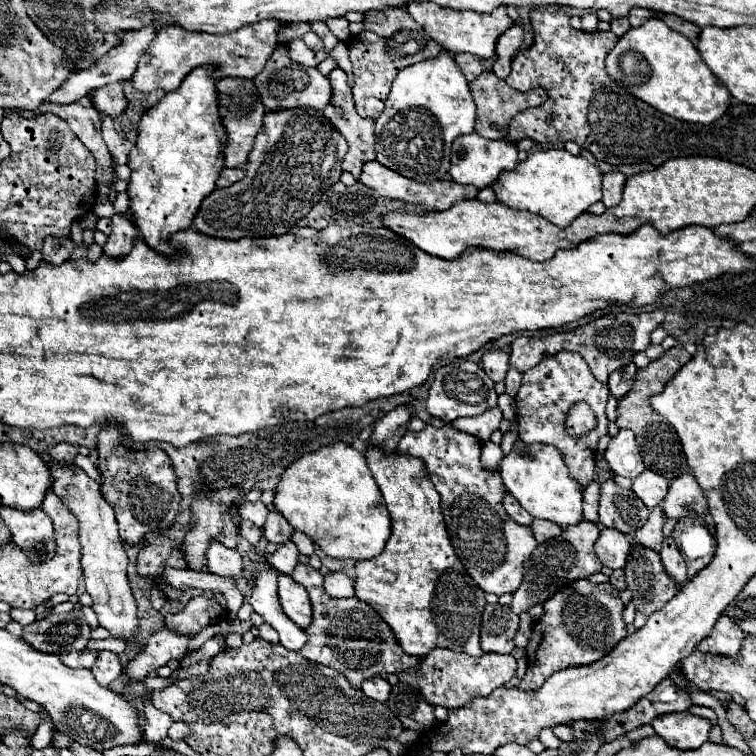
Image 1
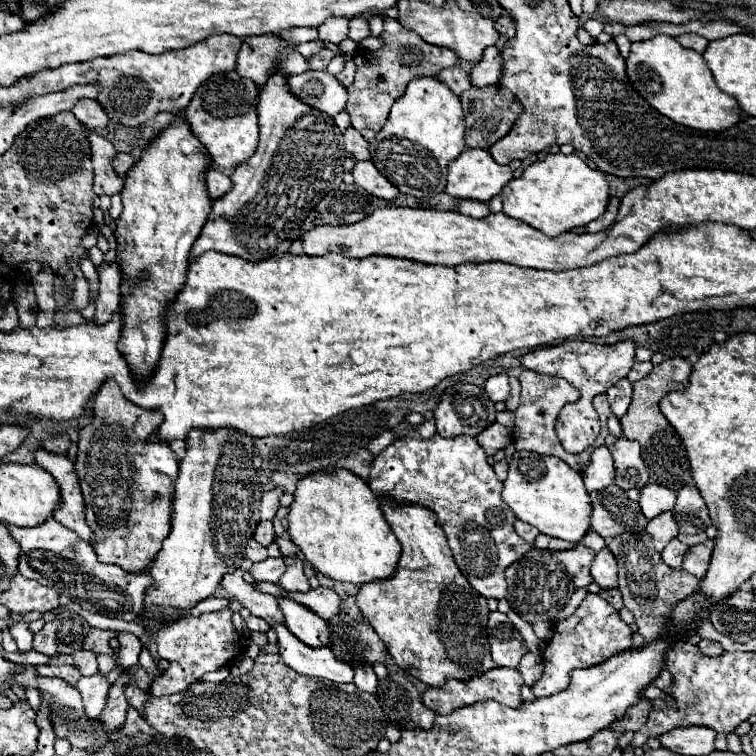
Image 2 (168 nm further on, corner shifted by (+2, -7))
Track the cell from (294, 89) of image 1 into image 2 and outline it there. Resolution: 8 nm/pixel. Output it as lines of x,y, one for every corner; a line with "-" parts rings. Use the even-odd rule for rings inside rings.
308,70
299,75
287,76
287,82
293,94
330,117
346,108
346,88
334,76
330,76
328,84
328,74
322,76
322,80
316,80
316,72

